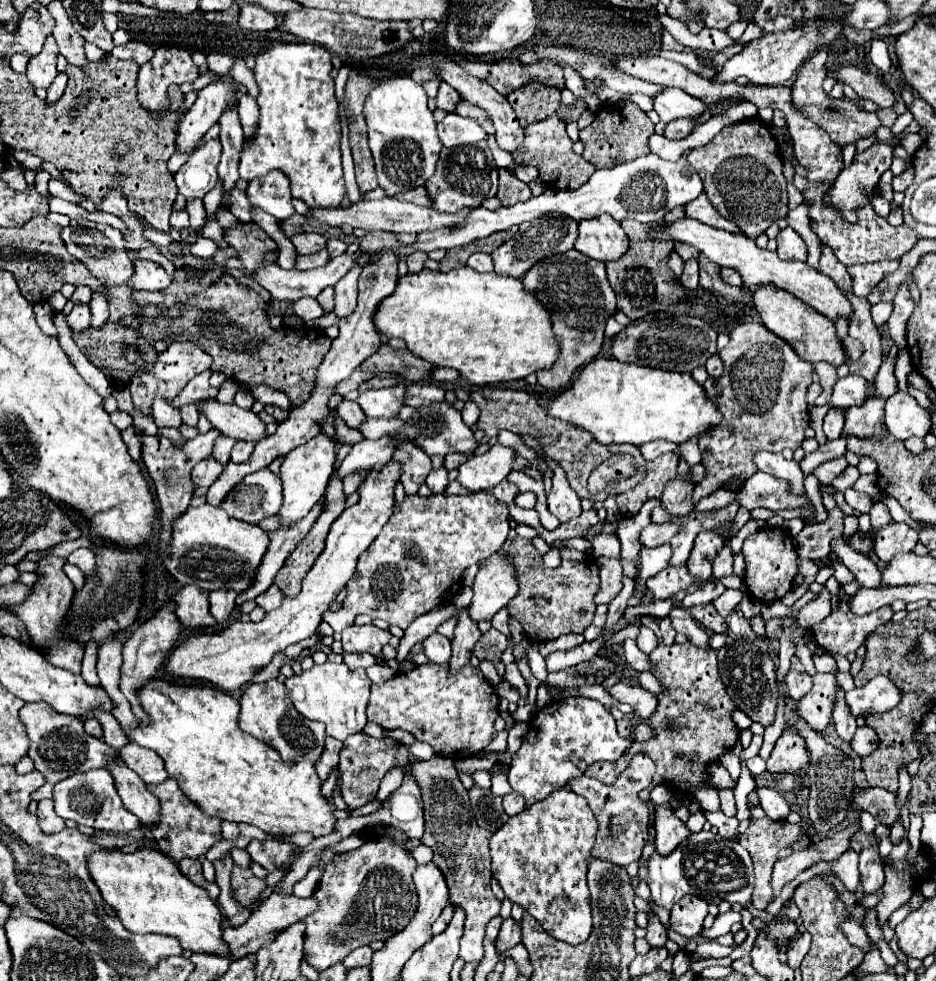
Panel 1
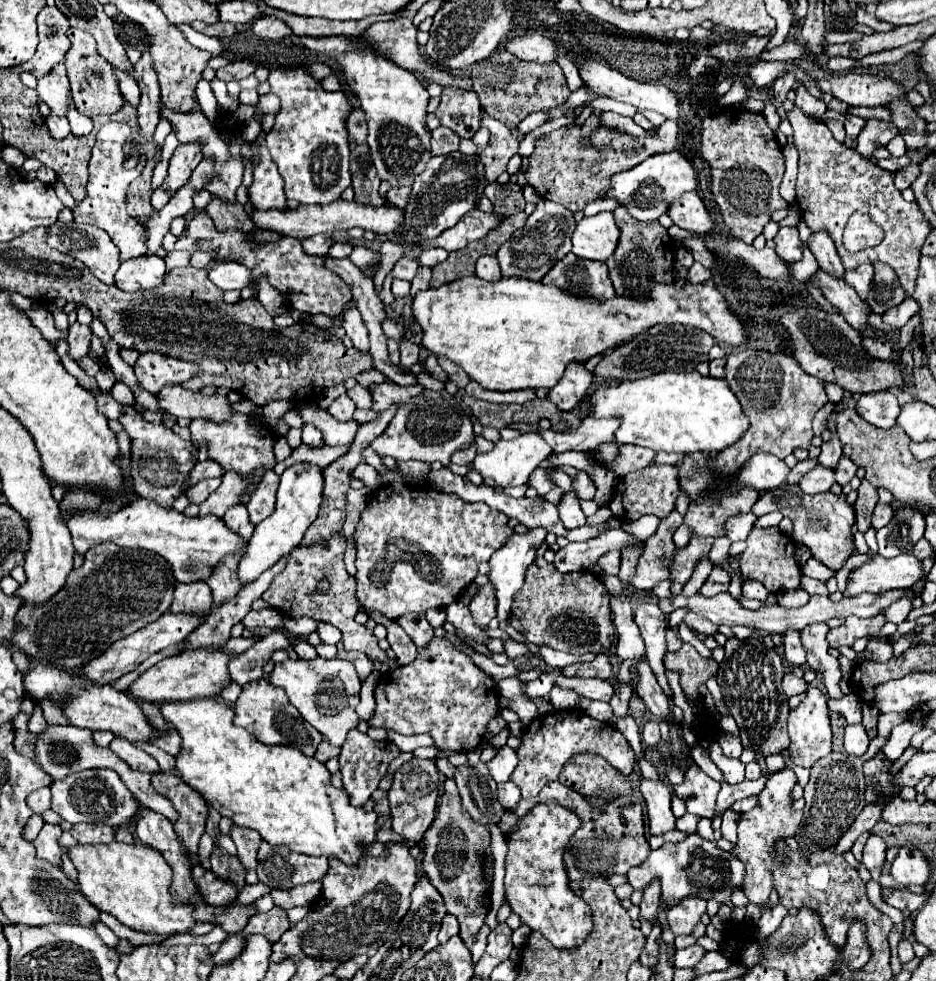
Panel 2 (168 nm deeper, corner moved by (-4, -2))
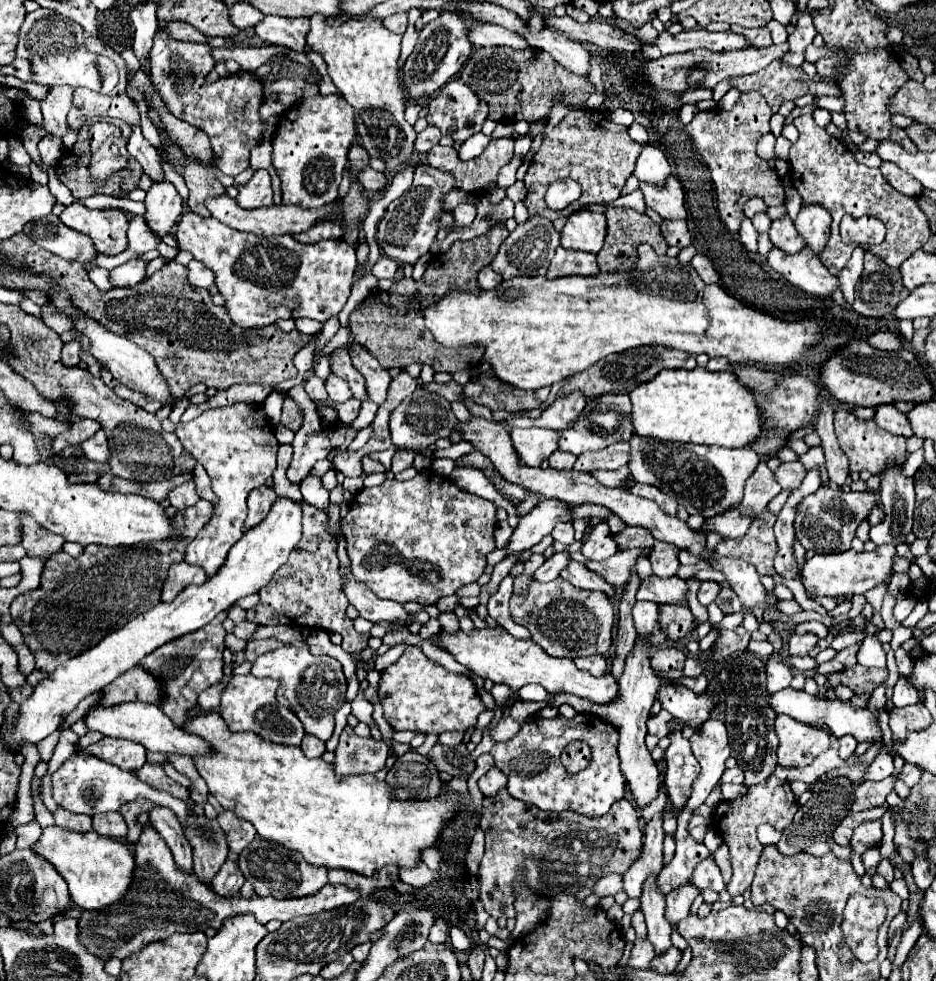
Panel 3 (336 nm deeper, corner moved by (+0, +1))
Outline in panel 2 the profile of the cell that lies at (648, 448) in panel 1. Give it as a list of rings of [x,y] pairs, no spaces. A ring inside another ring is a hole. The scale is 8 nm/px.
[[[619,446],[619,458],[611,464],[607,464],[609,470],[613,470],[619,478],[623,478],[629,472],[637,472],[639,468],[645,468],[655,458],[655,452],[641,446]]]

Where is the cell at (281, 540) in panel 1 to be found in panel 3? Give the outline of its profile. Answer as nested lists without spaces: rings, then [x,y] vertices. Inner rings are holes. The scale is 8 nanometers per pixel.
[[[211,621],[211,625],[189,633],[187,637],[177,637],[175,641],[169,641],[139,661],[147,671],[153,671],[165,683],[165,699],[161,703],[161,709],[165,709],[167,717],[171,717],[175,725],[181,727],[185,723],[191,709],[195,709],[197,695],[201,691],[221,683],[225,635],[227,631],[223,629],[223,621]]]

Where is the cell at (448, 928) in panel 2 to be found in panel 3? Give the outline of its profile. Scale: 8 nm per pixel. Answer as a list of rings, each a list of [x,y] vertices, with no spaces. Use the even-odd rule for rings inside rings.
[[[437,917],[435,925],[431,927],[431,933],[429,933],[429,941],[431,943],[445,943],[449,939],[449,925],[443,917]]]

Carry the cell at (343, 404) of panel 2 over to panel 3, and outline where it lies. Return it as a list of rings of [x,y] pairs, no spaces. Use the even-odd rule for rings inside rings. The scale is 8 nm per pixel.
[[[311,377],[311,379],[307,381],[307,385],[305,385],[305,391],[309,393],[309,397],[311,397],[315,403],[329,399],[329,395],[327,395],[327,391],[325,391],[325,383],[323,383],[319,377]]]

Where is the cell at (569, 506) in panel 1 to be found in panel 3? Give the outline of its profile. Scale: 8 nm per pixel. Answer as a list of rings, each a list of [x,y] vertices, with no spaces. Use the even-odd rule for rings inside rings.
[[[561,521],[555,529],[553,529],[553,539],[561,541],[563,545],[571,545],[575,541],[575,529],[573,529],[573,521]]]

